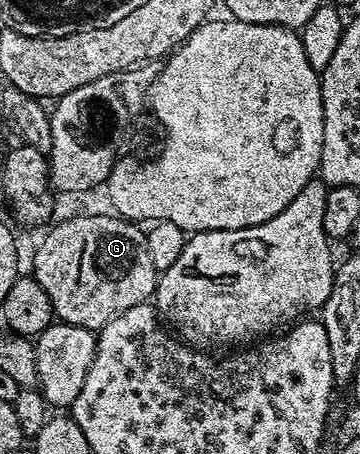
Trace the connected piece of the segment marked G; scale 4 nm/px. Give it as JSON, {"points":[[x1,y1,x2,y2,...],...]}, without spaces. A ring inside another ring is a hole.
{"points":[[115,214,107,215,72,216,61,224,53,223,32,256,31,275,50,297,57,321,99,330,122,310,155,297,158,271,150,260,145,229]]}

